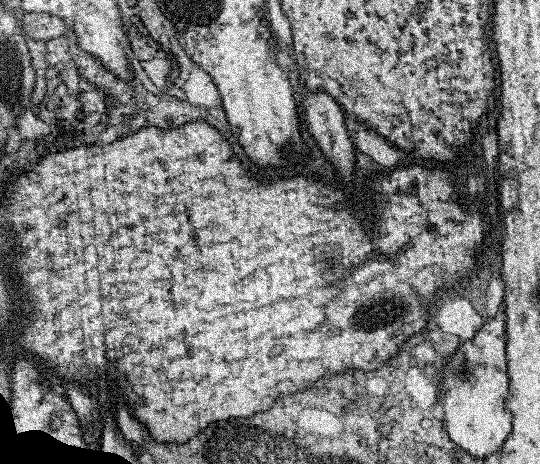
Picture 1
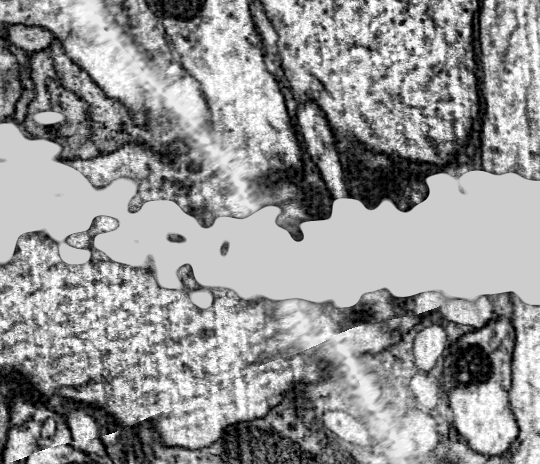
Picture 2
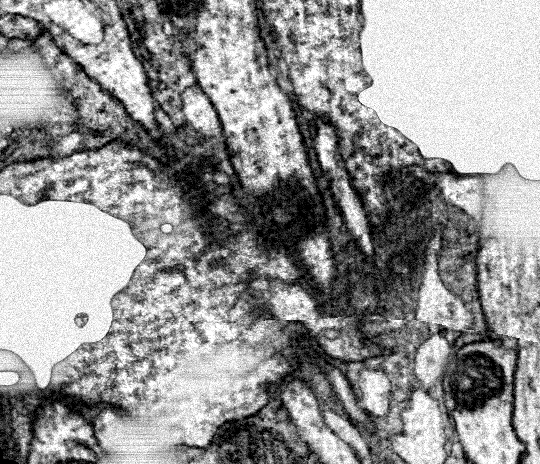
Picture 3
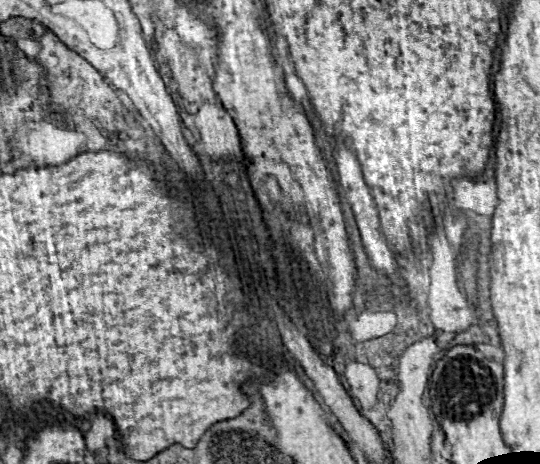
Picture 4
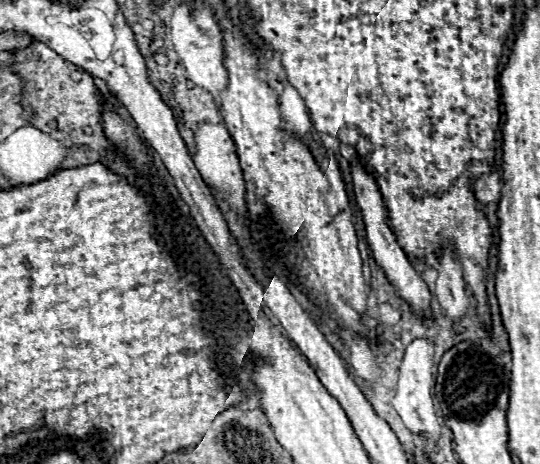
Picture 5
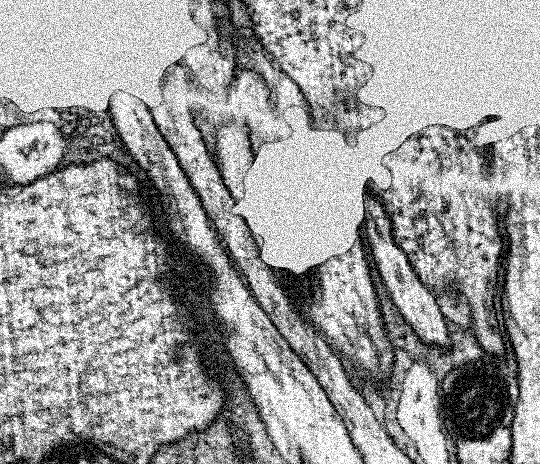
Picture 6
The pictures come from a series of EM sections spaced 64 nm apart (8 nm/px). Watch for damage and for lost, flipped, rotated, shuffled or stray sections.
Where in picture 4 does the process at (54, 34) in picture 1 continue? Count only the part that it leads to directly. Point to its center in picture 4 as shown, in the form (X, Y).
(18, 28)

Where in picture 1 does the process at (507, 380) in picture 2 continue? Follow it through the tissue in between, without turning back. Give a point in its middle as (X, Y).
(475, 381)

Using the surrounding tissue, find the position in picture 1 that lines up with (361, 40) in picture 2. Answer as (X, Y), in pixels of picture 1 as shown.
(377, 42)

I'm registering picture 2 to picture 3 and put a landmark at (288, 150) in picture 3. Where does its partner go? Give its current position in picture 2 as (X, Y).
(284, 148)

